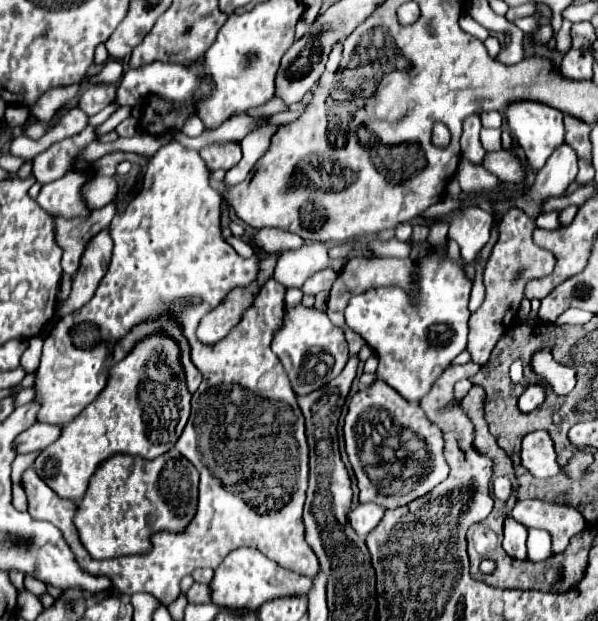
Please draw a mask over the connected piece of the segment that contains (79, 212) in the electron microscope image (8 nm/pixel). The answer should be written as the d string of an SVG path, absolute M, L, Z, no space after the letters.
M67 172L63 178L51 184L43 184L37 196L37 204L51 216L65 216L67 220L85 218L91 214L91 210L83 202L81 190L91 178L93 172Z

